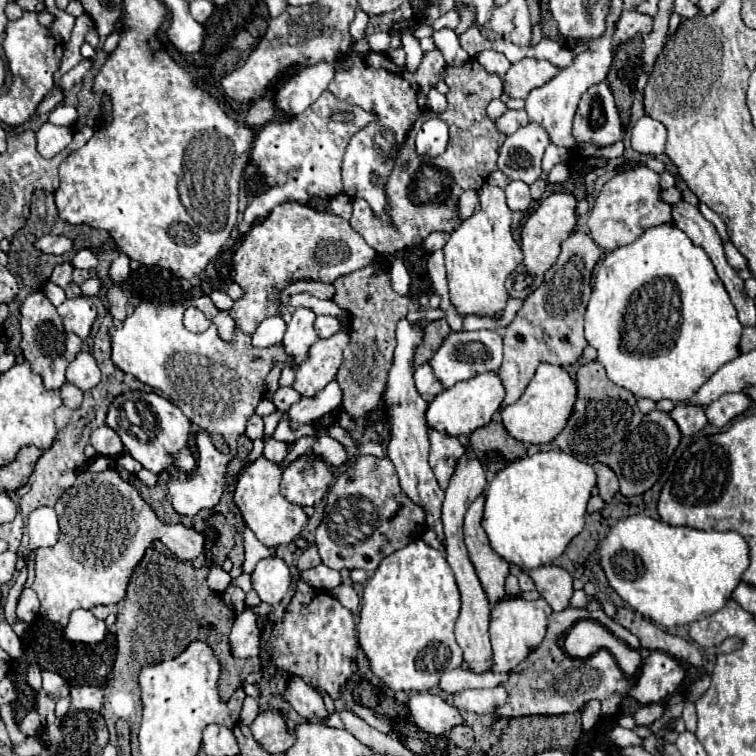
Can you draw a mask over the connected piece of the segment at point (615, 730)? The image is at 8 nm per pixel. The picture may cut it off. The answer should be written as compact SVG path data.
M619 725L611 727L607 731L607 737L617 745L617 747L625 747L625 745L641 745L643 739L639 739L631 729L623 729Z

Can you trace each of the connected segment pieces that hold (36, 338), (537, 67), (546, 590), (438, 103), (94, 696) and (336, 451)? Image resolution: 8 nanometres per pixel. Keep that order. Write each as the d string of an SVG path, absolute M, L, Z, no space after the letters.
M31 293L21 305L21 351L23 357L29 361L31 371L43 377L45 389L59 389L65 383L65 369L81 351L83 341L75 337L75 333L67 333L57 309L43 293Z
M521 59L519 63L511 65L511 69L505 73L503 83L505 83L505 93L509 97L525 99L531 89L537 89L539 85L545 85L555 77L559 69L551 65L549 61L539 61L539 59Z
M541 565L539 569L523 569L533 581L541 597L551 605L555 613L569 607L573 595L573 577L557 565Z
M431 89L427 95L427 109L433 113L443 113L443 109L447 109L447 101L445 95L441 95L437 89Z
M91 685L73 687L71 697L73 697L73 707L75 709L93 709L93 711L101 709L101 699L103 697L101 697L99 687L91 687Z
M317 437L317 443L313 445L313 451L323 455L323 459L327 463L331 463L333 467L340 467L345 465L348 461L348 455L343 445L337 443L331 437Z

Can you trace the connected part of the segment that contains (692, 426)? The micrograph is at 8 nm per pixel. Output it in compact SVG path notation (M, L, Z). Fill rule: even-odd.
M677 403L673 407L673 411L669 413L671 419L677 423L677 427L681 429L683 435L695 435L697 431L701 431L707 425L707 417L703 407L699 405L685 405L685 403Z

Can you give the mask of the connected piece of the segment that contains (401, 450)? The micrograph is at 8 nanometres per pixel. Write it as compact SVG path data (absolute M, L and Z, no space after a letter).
M407 317L397 323L397 347L395 347L395 357L393 357L393 367L389 371L387 379L387 389L383 395L385 407L387 407L387 417L391 423L391 437L387 443L387 457L393 461L397 473L399 473L399 483L401 489L413 499L417 505L421 505L427 513L427 525L433 527L443 539L443 525L441 525L441 505L443 505L443 491L439 489L435 475L431 473L429 467L429 441L427 441L427 425L425 425L425 409L427 401L421 397L421 393L415 389L413 373L415 373L415 349L419 341L423 339L423 327L411 323Z

